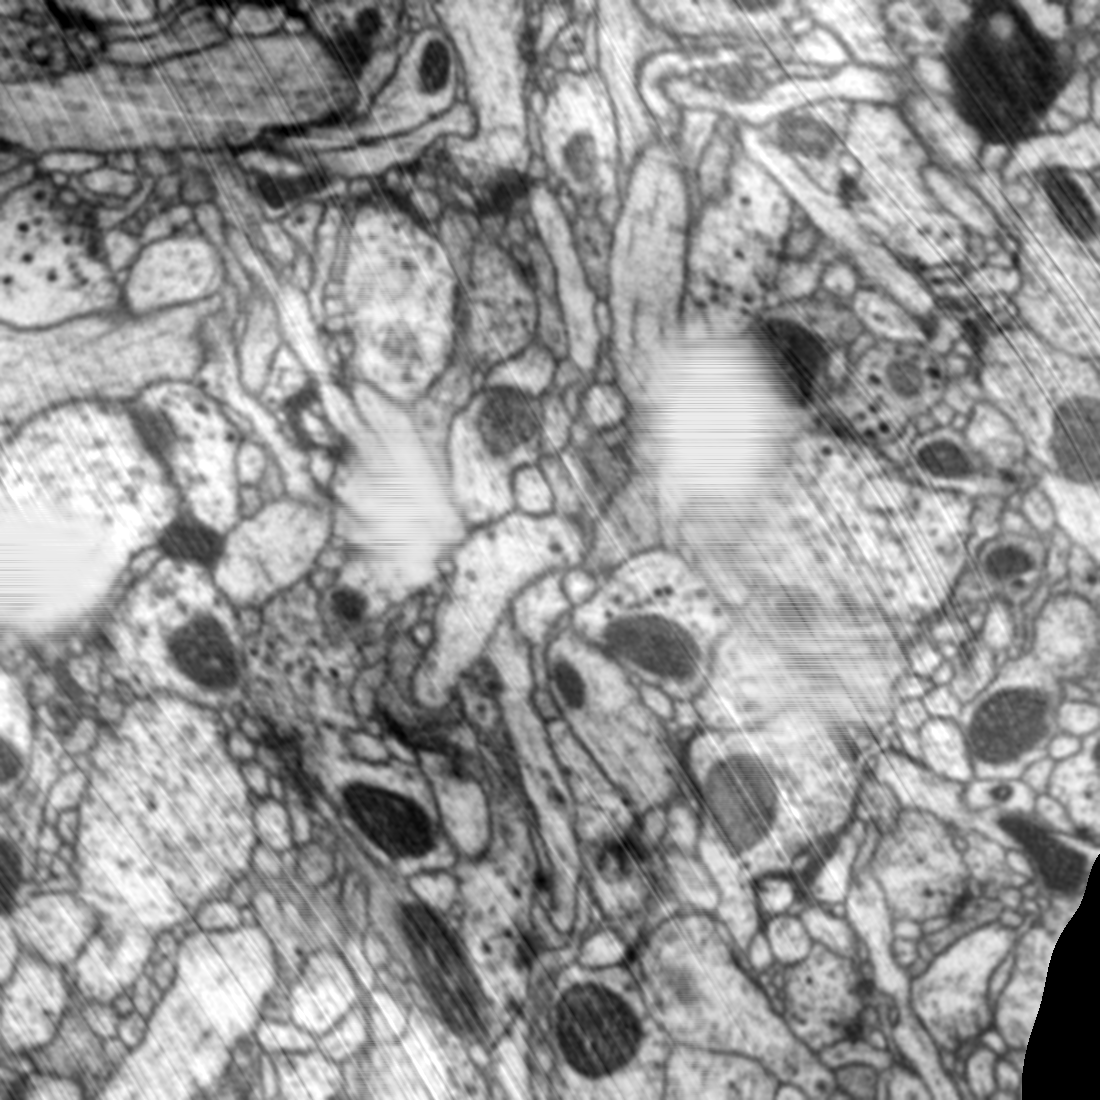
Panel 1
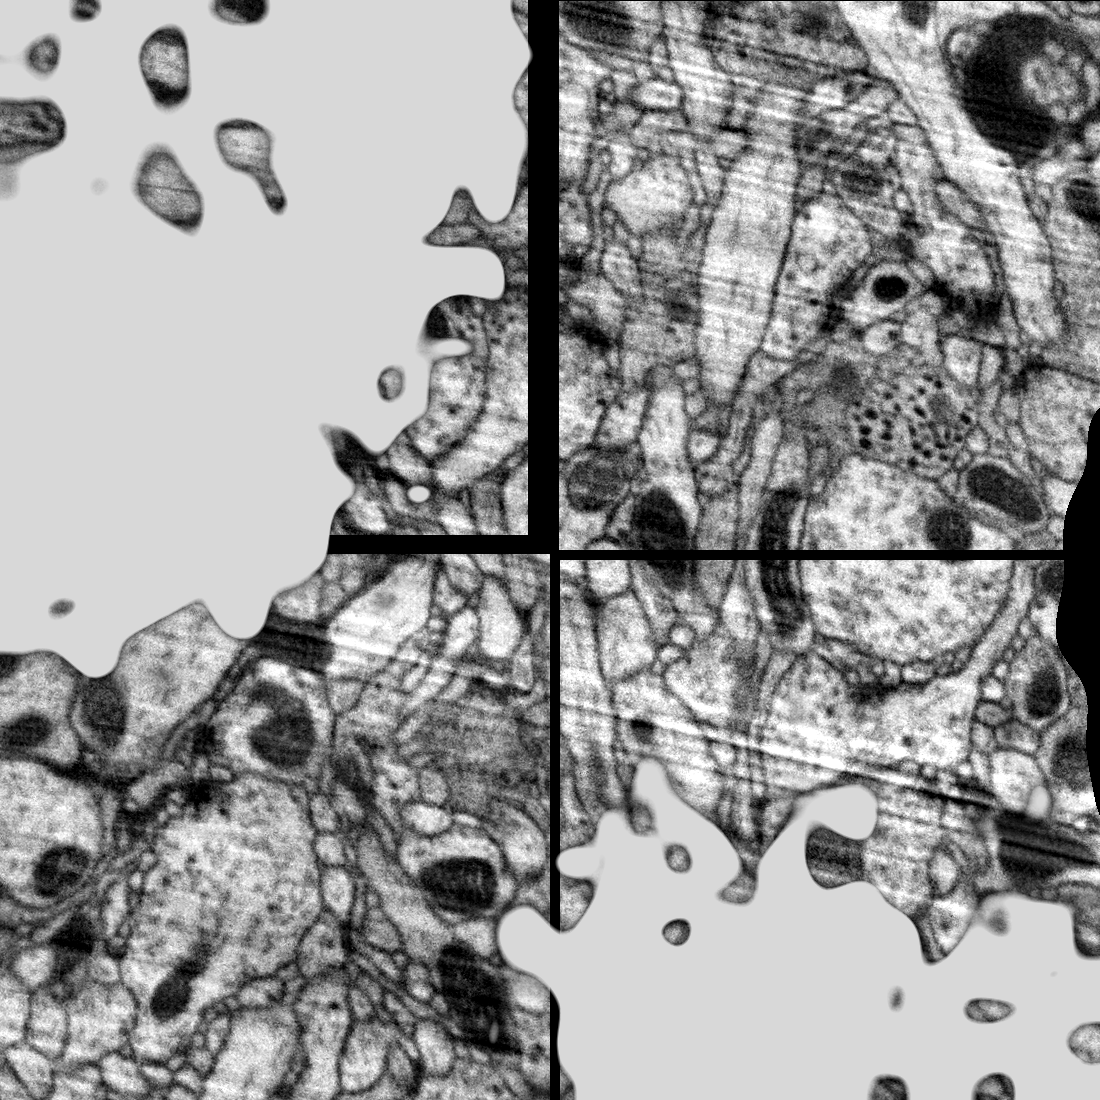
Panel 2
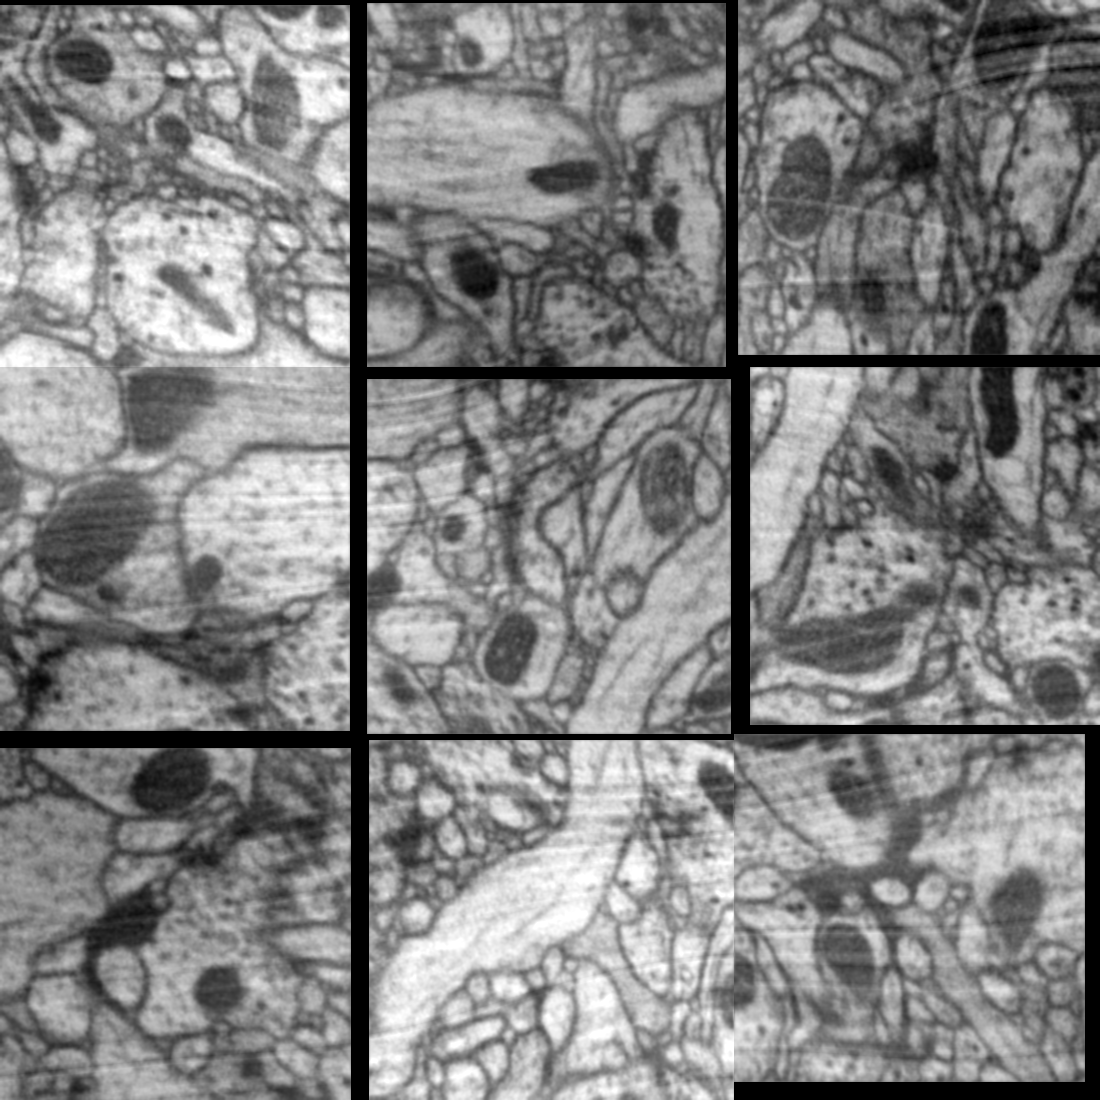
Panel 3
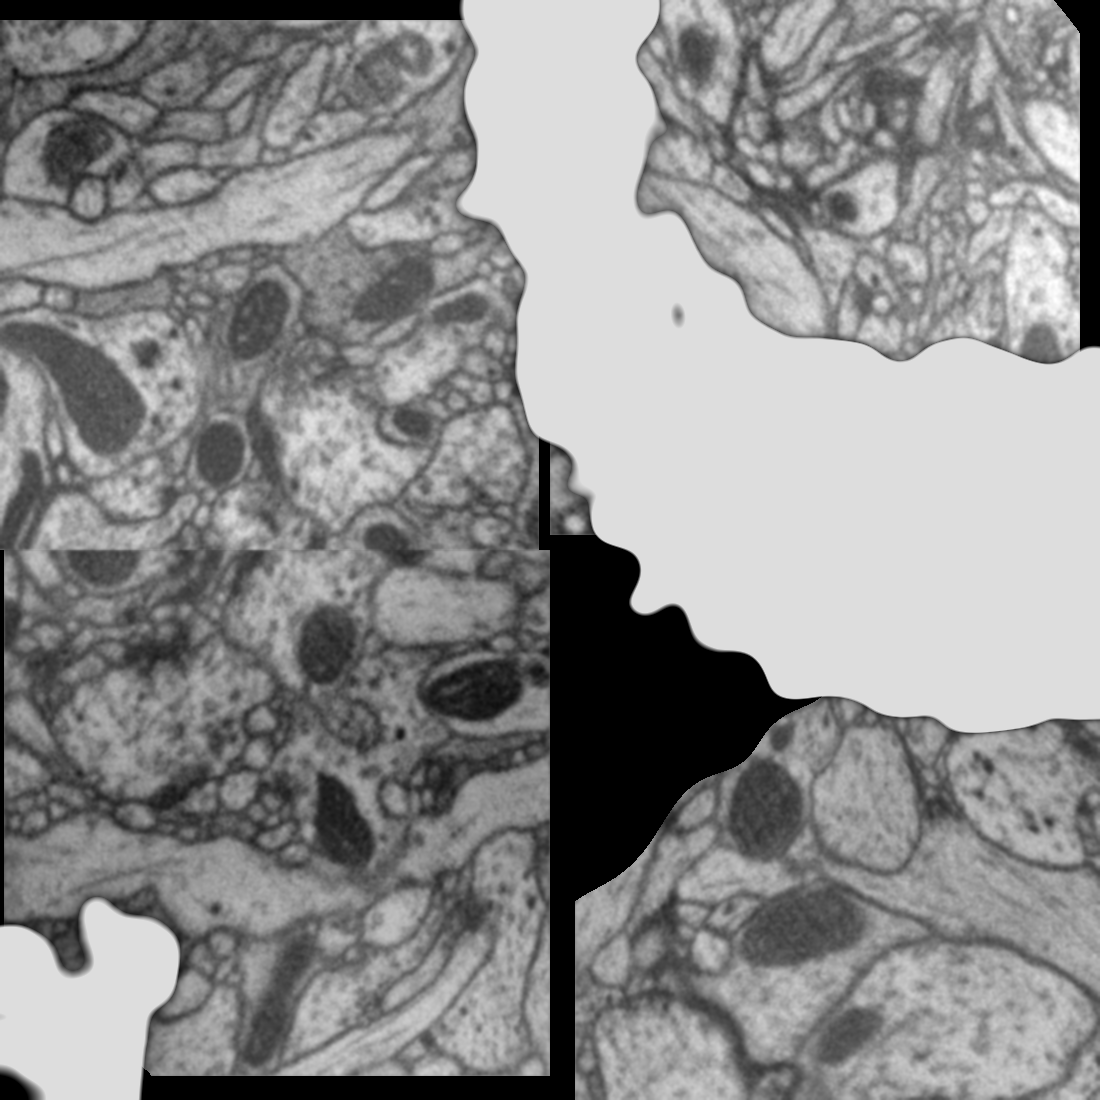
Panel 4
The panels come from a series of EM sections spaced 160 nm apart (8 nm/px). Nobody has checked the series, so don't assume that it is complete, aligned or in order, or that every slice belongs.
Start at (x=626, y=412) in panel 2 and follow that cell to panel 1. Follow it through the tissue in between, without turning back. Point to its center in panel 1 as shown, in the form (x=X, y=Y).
(x=535, y=371)

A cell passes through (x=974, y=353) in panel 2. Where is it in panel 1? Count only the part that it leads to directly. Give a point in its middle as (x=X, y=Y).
(x=825, y=210)

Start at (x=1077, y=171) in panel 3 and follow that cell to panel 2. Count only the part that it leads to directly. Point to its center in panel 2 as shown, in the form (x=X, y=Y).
(x=963, y=273)

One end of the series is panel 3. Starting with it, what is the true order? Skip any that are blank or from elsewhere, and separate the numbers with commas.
3, 4, 1, 2

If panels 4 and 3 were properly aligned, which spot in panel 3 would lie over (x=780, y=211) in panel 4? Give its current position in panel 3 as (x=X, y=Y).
(x=436, y=72)

